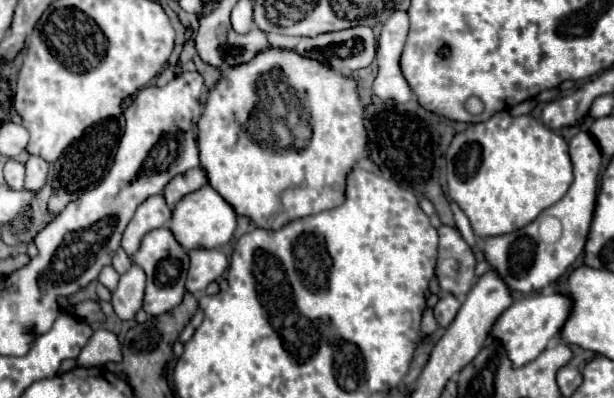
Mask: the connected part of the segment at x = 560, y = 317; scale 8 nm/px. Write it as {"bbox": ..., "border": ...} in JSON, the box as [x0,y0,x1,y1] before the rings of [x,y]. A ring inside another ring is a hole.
{"bbox":[492,293,574,367],"border":[[[536,293],[530,297],[522,297],[518,301],[514,301],[502,313],[504,317],[502,315],[498,317],[498,321],[494,323],[492,335],[502,339],[512,363],[516,363],[516,367],[522,367],[522,365],[534,361],[546,349],[546,345],[562,331],[568,315],[572,313],[572,307],[574,307],[574,301],[566,293],[550,293],[550,295]]]}

